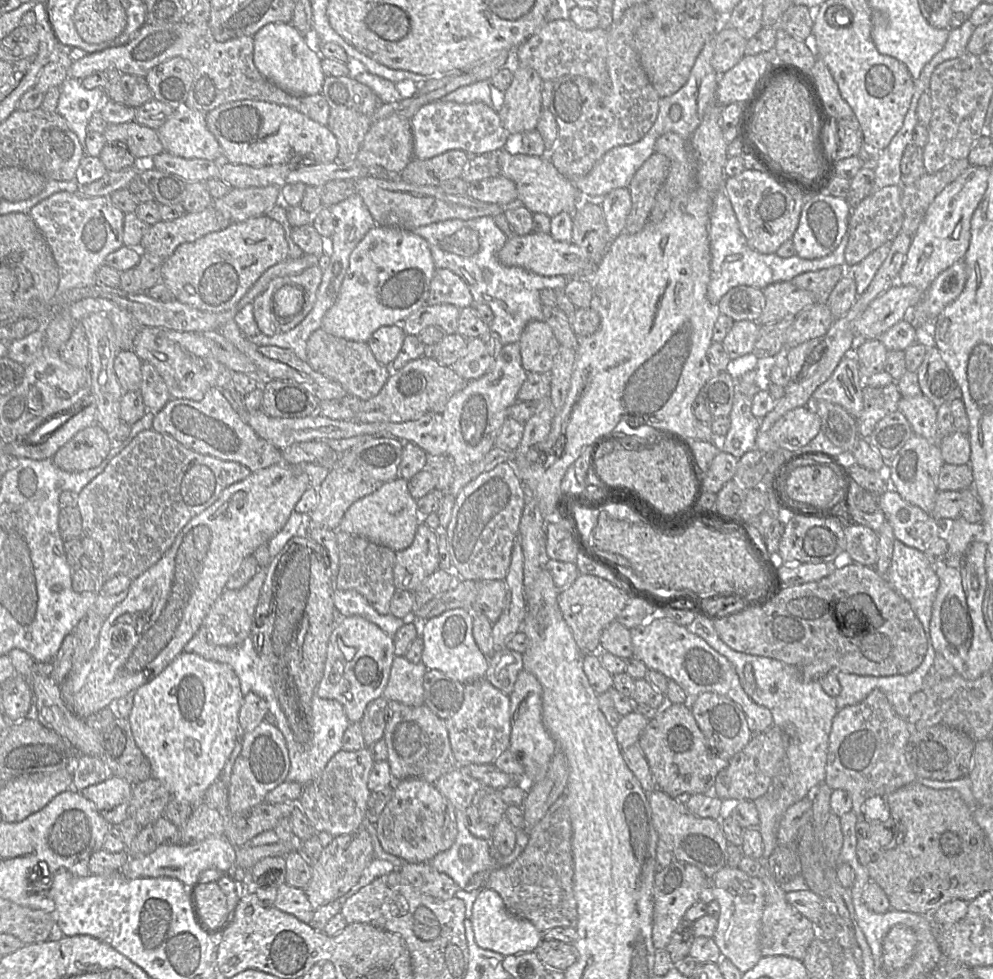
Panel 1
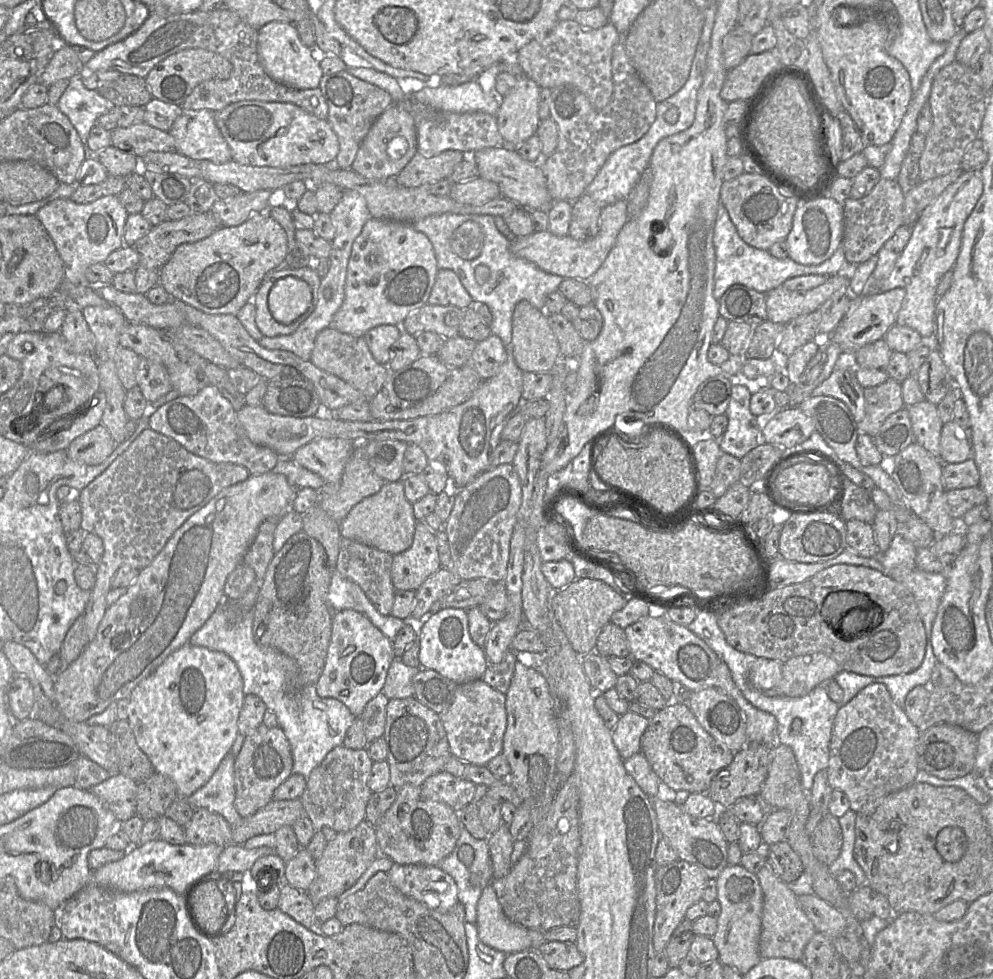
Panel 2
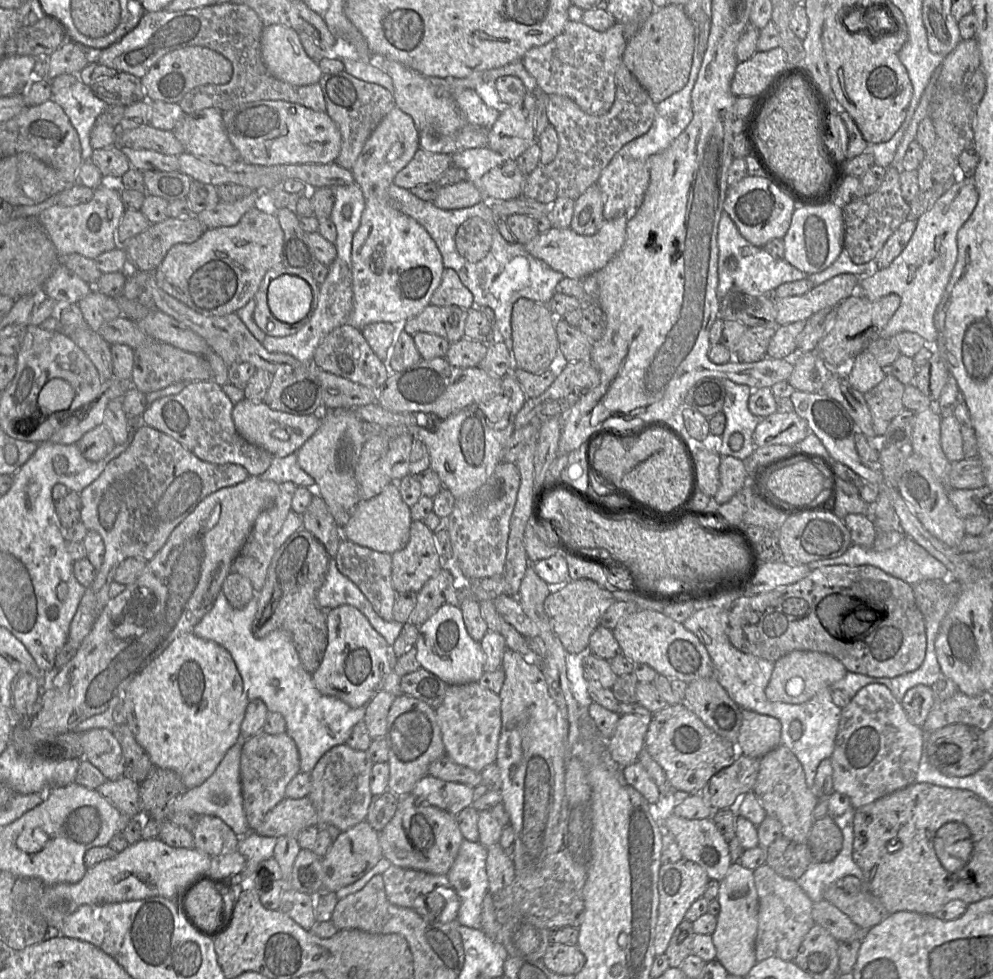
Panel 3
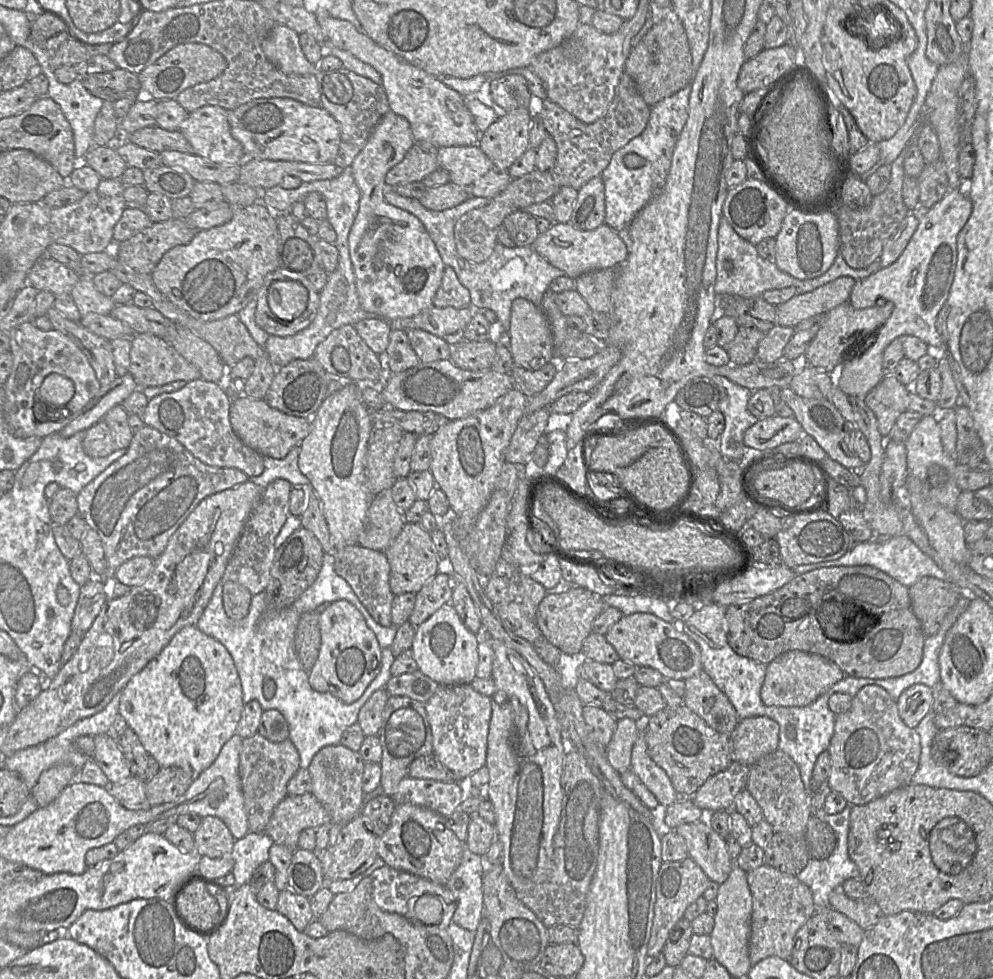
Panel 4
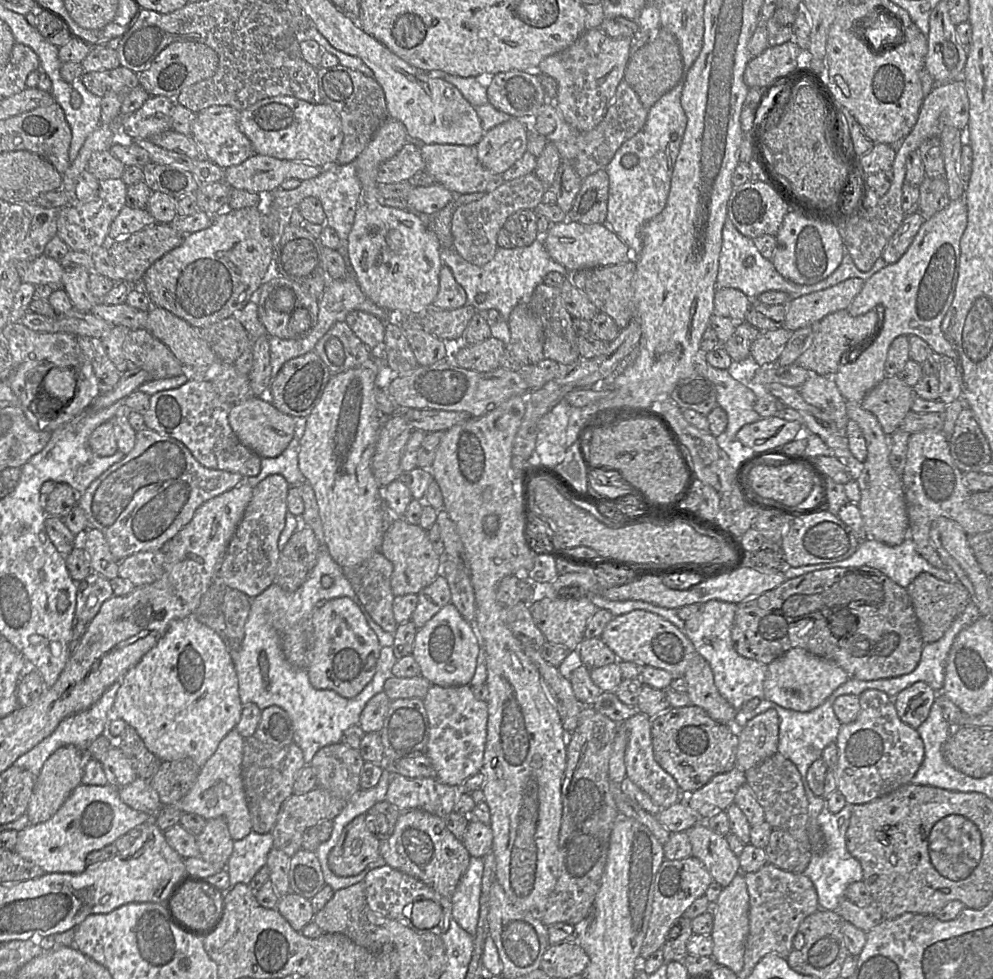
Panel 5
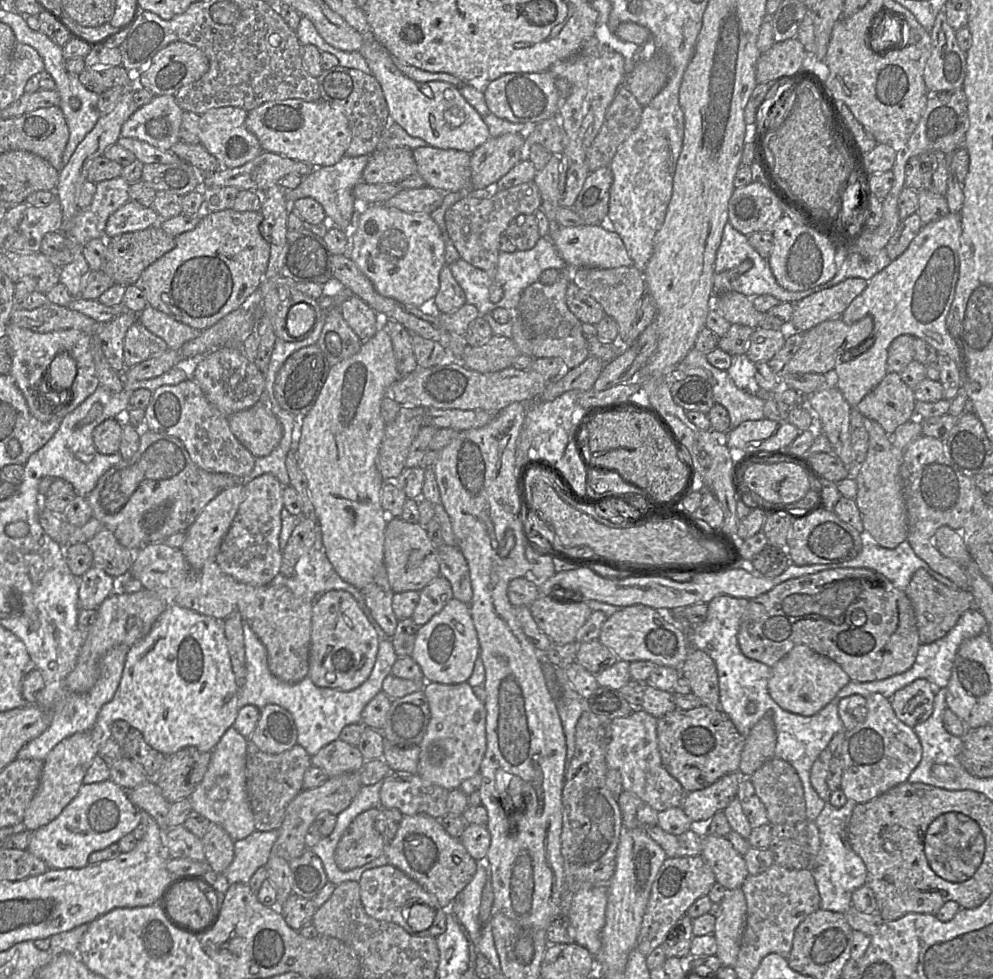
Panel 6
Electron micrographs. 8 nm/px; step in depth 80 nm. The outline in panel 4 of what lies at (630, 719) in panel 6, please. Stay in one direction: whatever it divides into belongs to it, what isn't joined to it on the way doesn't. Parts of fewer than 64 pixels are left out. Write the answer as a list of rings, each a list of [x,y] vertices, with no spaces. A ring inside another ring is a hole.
[[[643,733],[639,734],[634,743],[630,770],[655,795],[661,805],[669,806],[676,802],[677,791],[666,772],[650,757]]]

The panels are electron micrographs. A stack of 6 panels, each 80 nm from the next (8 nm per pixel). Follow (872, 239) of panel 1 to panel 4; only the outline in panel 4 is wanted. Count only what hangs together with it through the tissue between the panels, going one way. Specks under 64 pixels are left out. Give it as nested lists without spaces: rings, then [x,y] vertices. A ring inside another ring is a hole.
[[[906,147],[890,164],[890,181],[887,188],[881,194],[873,196],[868,206],[858,210],[845,206],[837,207],[835,214],[839,225],[840,255],[854,269],[864,269],[879,260],[885,242],[910,213],[902,198],[905,153]]]

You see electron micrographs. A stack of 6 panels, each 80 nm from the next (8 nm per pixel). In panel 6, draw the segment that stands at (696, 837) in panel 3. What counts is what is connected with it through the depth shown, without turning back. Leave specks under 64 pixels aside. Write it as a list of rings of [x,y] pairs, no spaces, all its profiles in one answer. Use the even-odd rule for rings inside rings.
[[[705,832],[701,856],[712,869],[716,882],[726,890],[740,888],[749,875],[744,856],[734,849],[726,836]]]

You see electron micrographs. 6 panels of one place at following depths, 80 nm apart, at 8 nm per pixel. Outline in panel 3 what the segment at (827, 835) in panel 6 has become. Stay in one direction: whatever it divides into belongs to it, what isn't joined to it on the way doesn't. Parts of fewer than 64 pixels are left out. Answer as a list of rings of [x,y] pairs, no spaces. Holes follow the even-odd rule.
[[[849,808],[844,814],[834,817],[843,836],[842,848],[837,857],[830,862],[813,861],[805,873],[796,880],[813,903],[821,901],[825,888],[839,884],[844,876],[852,875],[862,880],[862,871],[852,856],[854,811],[855,809]]]

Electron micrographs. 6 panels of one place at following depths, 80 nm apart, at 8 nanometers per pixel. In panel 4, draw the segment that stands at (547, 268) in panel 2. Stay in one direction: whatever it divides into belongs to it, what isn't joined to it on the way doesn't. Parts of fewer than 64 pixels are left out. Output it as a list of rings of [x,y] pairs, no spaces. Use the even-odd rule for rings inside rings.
[[[552,223],[546,232],[538,235],[531,247],[572,279],[592,270],[620,266],[628,257],[623,233],[615,231],[605,223],[592,231],[576,229],[570,223]]]

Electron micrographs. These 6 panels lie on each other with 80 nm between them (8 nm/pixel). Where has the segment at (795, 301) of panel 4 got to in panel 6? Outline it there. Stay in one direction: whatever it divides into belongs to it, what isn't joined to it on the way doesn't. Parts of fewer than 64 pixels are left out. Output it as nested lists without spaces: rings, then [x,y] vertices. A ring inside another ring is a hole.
[[[848,278],[830,288],[800,300],[794,304],[790,330],[807,332],[818,324],[841,318],[852,300],[866,288],[863,278]]]

